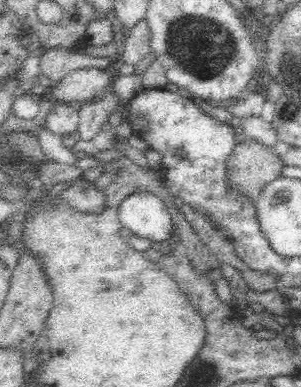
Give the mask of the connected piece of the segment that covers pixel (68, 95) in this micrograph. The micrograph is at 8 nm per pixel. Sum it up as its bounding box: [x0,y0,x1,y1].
[51,67,113,103]

